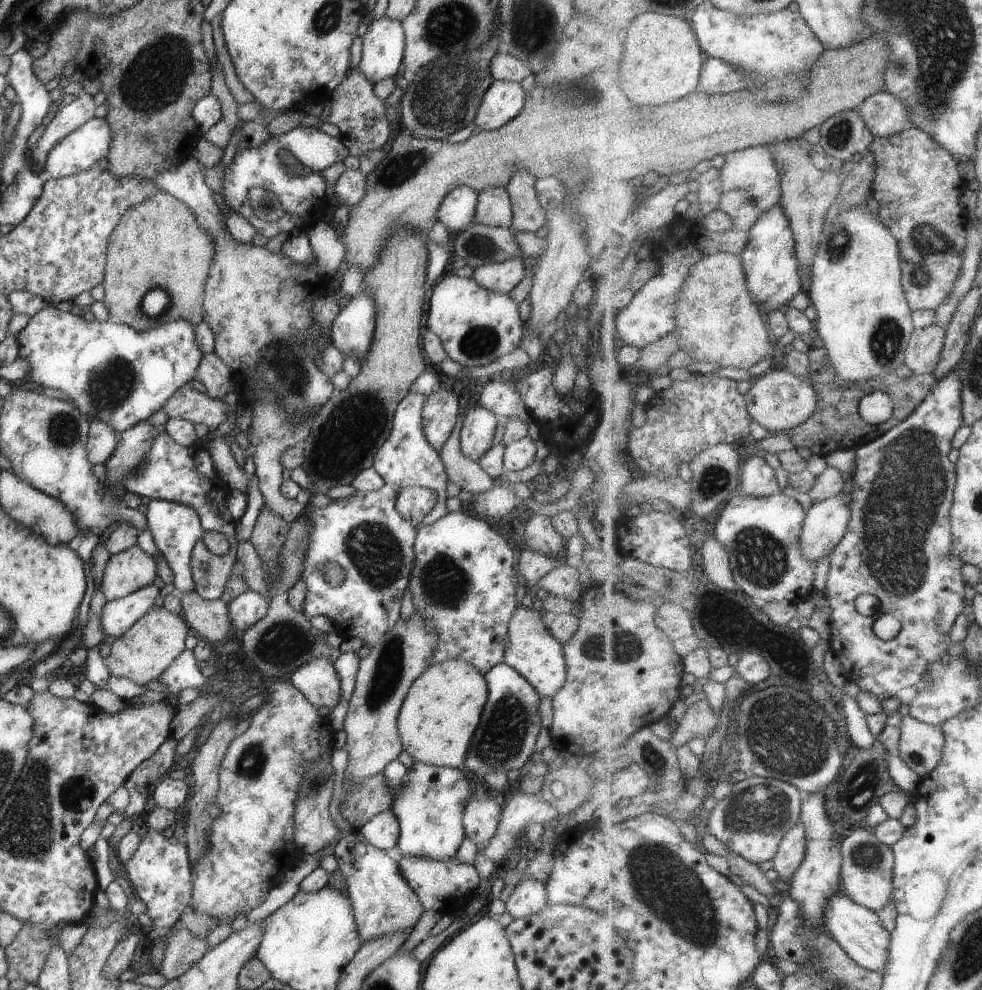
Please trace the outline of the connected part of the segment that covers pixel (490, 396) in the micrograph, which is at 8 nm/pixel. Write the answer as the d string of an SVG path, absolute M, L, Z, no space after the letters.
M485 380L479 392L477 405L499 418L512 417L513 415L527 418L526 409L520 396L515 390L503 385L503 382Z

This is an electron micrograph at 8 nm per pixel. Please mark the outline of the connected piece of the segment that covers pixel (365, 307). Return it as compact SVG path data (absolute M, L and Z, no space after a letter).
M364 290L336 314L330 328L329 342L340 353L361 362L368 353L373 333L375 305Z

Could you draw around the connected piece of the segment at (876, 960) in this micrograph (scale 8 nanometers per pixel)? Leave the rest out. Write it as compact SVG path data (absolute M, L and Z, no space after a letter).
M843 891L835 895L828 905L826 930L827 934L835 939L855 962L879 974L884 973L886 964L890 960L892 933L886 929L877 913L859 905Z

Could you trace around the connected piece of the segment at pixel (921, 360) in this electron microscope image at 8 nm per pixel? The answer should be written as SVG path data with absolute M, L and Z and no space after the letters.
M937 324L915 329L906 352L906 366L913 375L931 375L941 358L946 330Z

